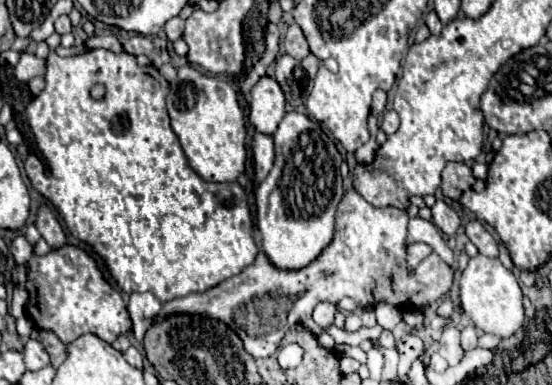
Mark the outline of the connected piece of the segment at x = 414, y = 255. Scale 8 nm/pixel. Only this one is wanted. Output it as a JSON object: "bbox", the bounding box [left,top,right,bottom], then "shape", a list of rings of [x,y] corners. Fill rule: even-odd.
{"bbox":[406,243,432,271],"shape":[[[414,243],[408,247],[408,257],[406,257],[406,267],[408,271],[414,271],[414,267],[432,253],[432,247],[426,243]]]}

